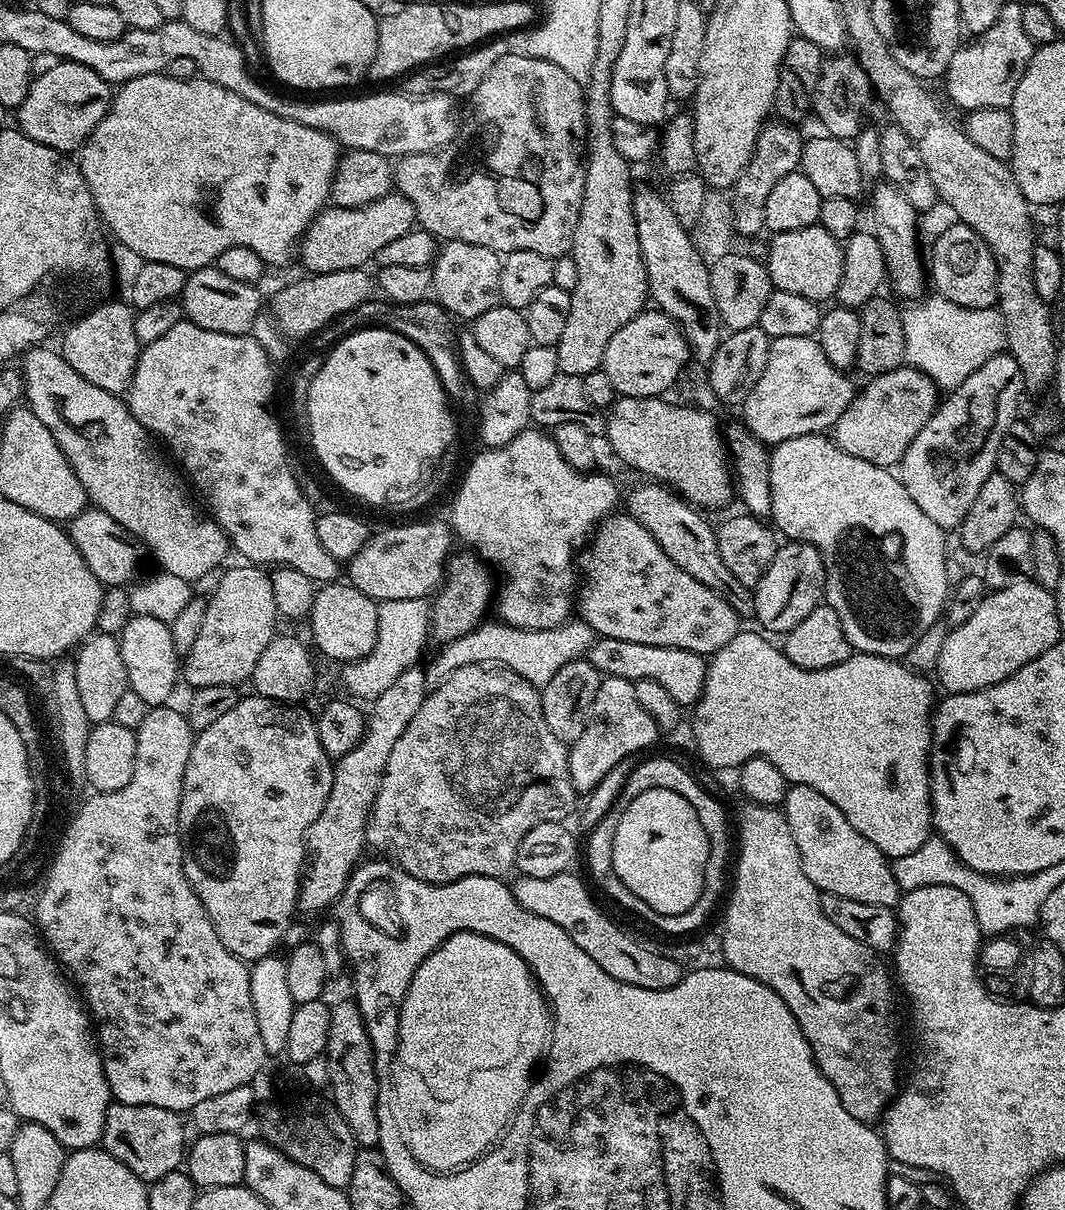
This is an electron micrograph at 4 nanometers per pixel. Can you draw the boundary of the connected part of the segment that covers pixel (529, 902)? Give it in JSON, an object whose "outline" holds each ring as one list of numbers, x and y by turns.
{"outline":[[571,871,562,874,554,874,550,878,530,878,529,876,517,875,516,881,511,881,510,887,514,898,518,898,518,906,523,906,525,910,530,910,530,914,538,914,538,918,546,918,546,922,554,922,554,926,562,926,574,942,610,978,618,978,618,982,626,982,630,986,642,986,646,990,666,990,680,981,682,966,674,962,663,951,647,948,644,944,639,944,632,936,627,936,598,905,592,901,592,896,588,893,588,888,579,880,572,876]]}

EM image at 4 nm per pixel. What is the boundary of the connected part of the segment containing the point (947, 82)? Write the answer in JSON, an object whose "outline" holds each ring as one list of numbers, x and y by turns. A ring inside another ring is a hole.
{"outline":[[1005,2,994,26,990,30,973,35,969,42,961,43,954,58,950,58,950,66,944,72,942,83,948,96,964,108,965,113,983,108,1011,109,1014,90,1018,90,1018,82,1030,62,1034,45,1026,38,1026,30,1022,30,1022,10,1020,4]]}

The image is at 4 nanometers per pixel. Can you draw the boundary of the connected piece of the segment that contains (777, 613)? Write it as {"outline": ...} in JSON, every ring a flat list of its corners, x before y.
{"outline":[[799,542,781,543,774,554,774,562,766,566,766,574,757,582,752,597,755,623,760,623,765,633,783,634,794,630,794,626,824,600,824,563,818,550]]}

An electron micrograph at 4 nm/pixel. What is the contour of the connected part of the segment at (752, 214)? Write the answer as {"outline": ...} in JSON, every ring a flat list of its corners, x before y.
{"outline":[[768,122,760,129,756,145,752,148,750,162,738,174,730,189,730,205,732,209,732,227,744,238,759,237,764,228,764,207,770,190,786,174,797,171,800,167,800,154,804,149,804,140,800,136,801,129,783,122]]}

